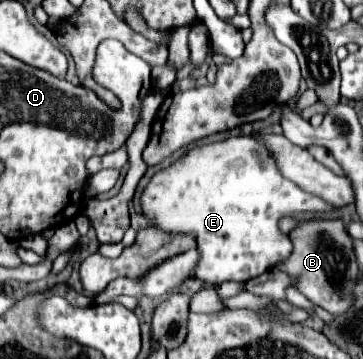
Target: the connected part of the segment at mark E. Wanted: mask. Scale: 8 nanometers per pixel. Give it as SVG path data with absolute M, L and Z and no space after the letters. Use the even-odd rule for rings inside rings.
M249 135L233 137L201 147L189 149L169 167L157 171L141 193L141 209L151 227L163 233L191 233L195 235L199 261L193 269L195 279L209 285L221 285L225 281L247 281L259 277L267 269L275 267L279 261L287 259L291 253L291 241L279 231L279 219L283 215L295 215L297 211L329 211L331 205L319 197L301 191L295 183L287 181L275 167L273 157Z

